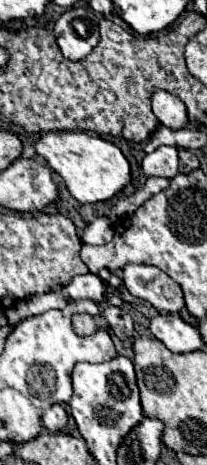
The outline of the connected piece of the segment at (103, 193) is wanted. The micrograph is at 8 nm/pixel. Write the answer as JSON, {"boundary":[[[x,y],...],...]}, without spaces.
{"boundary":[[[47,132],[37,142],[35,150],[65,180],[71,196],[83,204],[111,200],[131,182],[129,160],[115,144],[99,136],[91,136],[87,132]]]}

